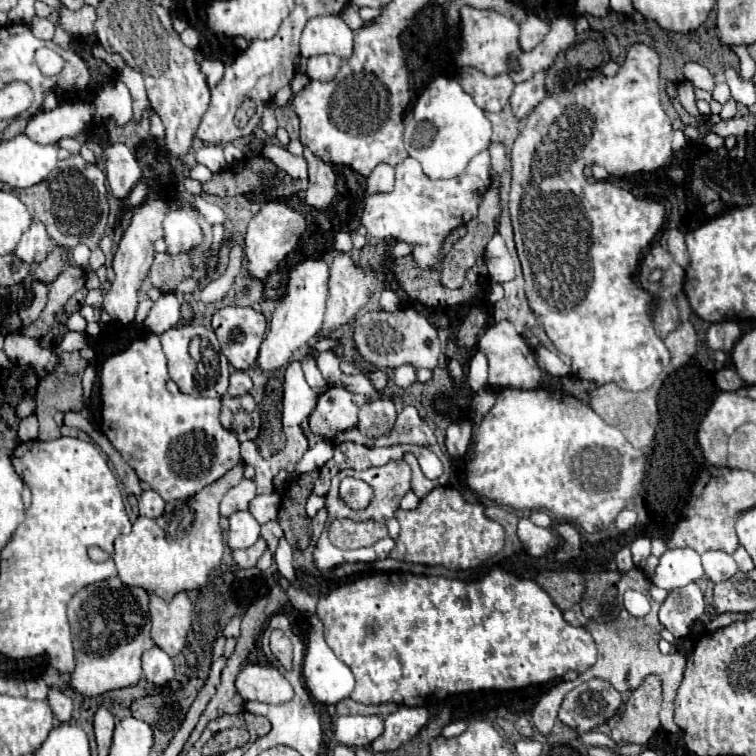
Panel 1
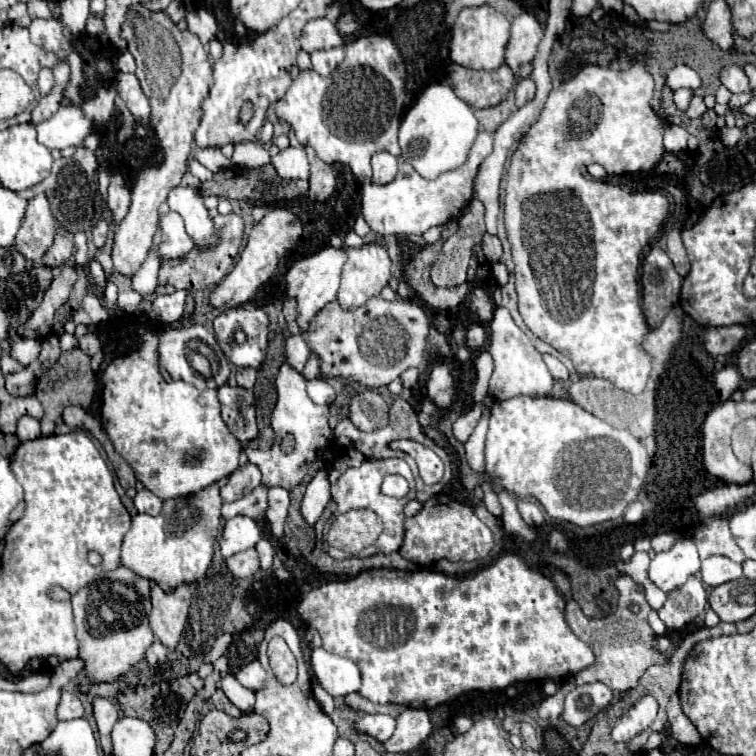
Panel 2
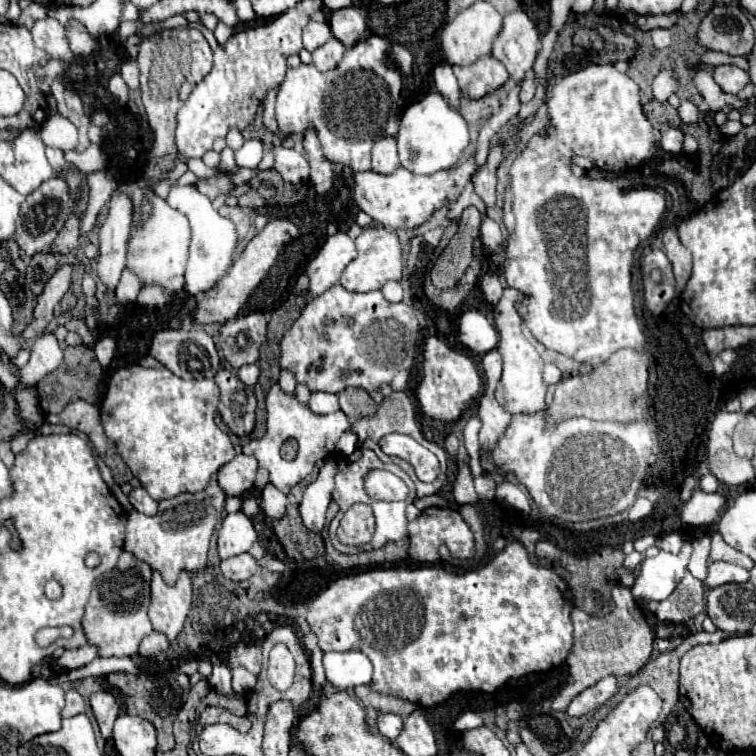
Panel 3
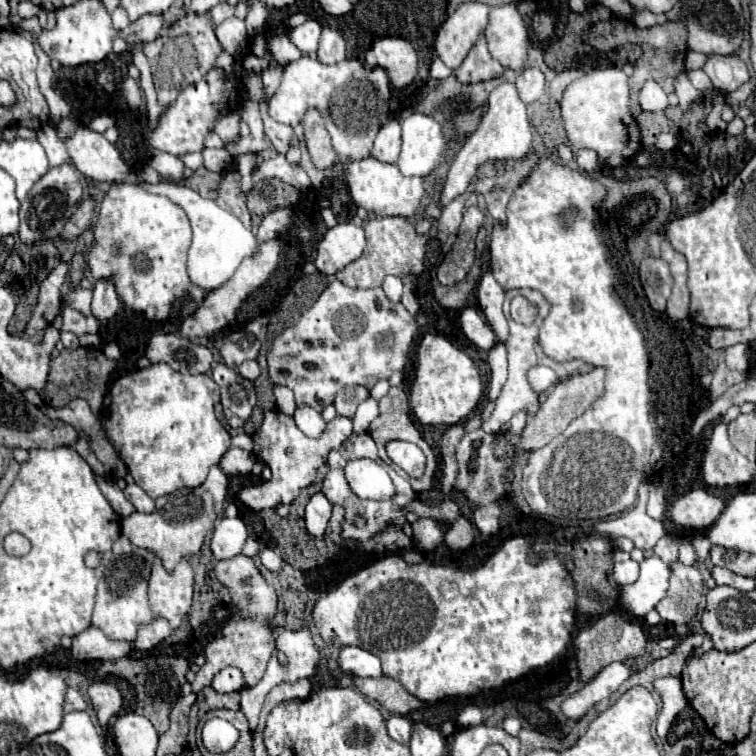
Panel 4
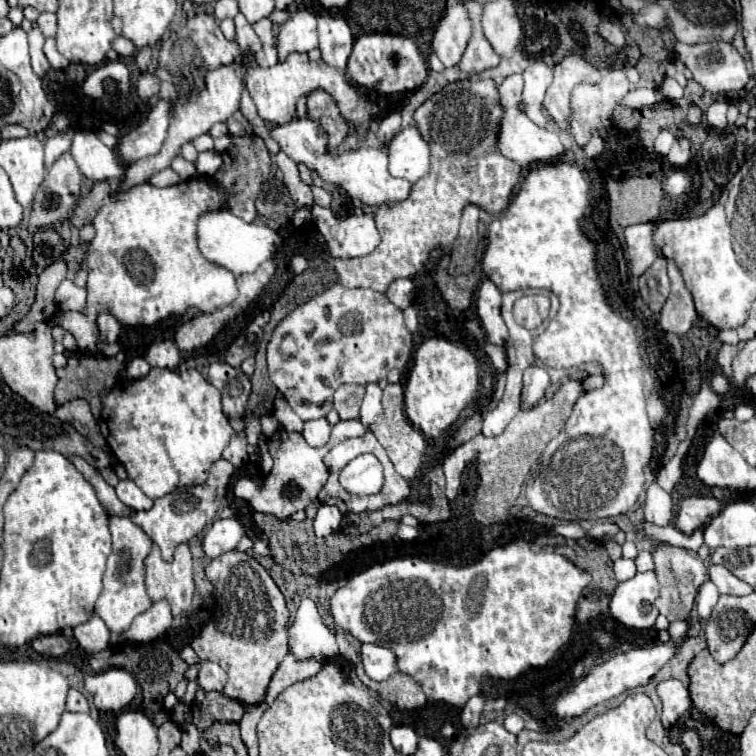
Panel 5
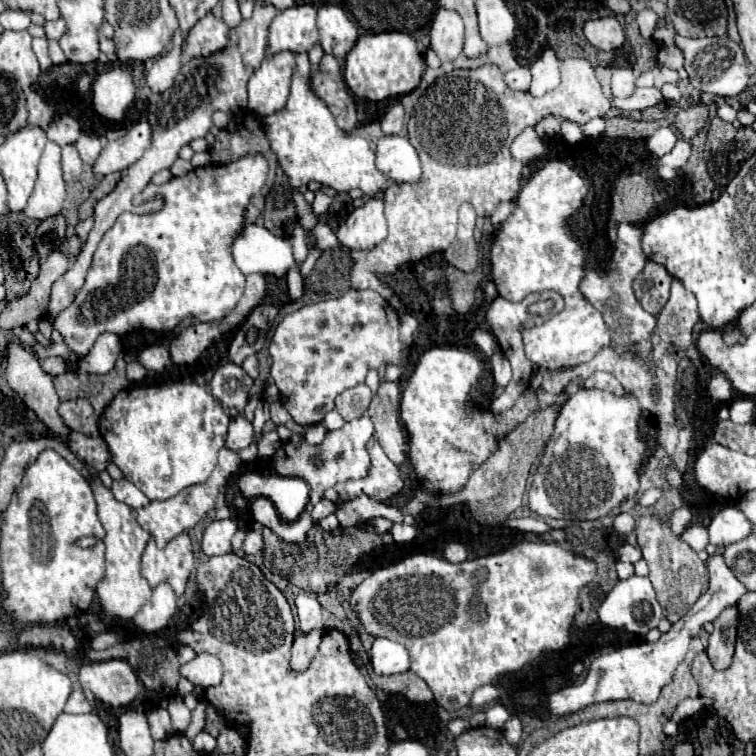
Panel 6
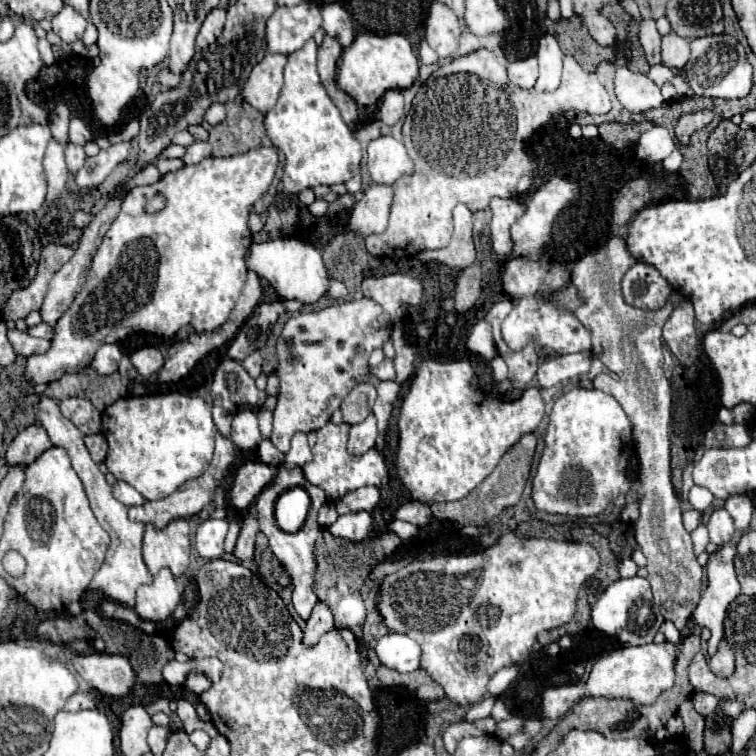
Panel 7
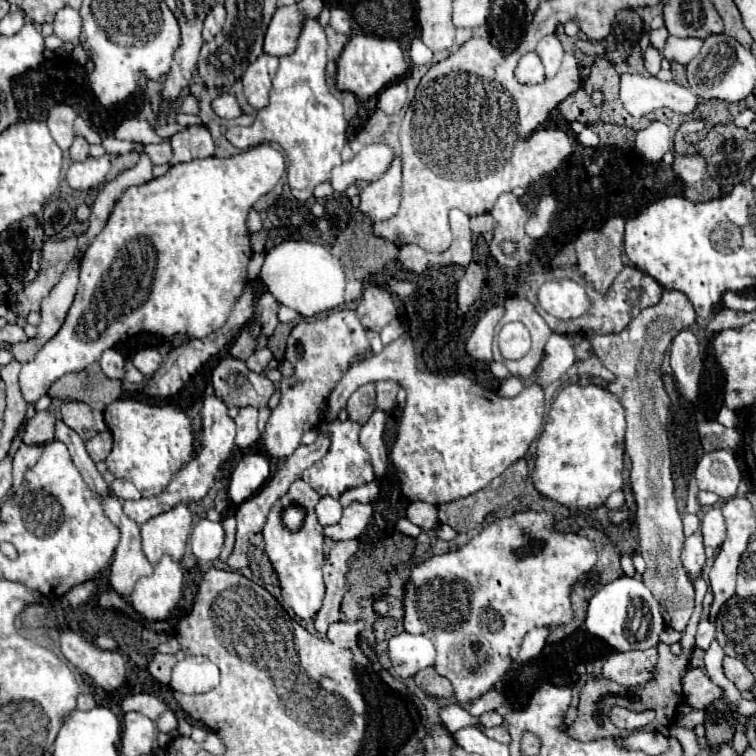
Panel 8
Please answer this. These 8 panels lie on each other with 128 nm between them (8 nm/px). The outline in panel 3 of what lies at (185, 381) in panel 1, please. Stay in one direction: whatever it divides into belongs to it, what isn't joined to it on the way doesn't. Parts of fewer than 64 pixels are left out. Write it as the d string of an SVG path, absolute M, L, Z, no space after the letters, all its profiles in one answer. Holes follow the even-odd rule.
M160 330L154 334L150 344L150 356L154 356L160 364L172 370L176 376L192 376L188 370L180 366L180 346L188 340L190 332L182 330Z

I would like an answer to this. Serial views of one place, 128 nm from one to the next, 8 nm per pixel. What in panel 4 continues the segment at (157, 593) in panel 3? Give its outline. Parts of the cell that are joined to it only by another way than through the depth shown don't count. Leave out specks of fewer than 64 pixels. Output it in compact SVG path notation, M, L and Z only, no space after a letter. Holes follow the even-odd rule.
M154 558L148 580L148 600L154 616L164 616L172 628L178 628L190 610L192 586L194 570L188 558L182 558L172 572L162 566L160 558Z

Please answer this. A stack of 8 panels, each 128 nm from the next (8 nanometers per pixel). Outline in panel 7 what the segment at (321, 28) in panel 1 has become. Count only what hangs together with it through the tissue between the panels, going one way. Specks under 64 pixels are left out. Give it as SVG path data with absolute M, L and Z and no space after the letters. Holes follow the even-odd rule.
M314 2L278 6L266 22L266 44L272 54L292 54L300 50L322 26L322 10Z

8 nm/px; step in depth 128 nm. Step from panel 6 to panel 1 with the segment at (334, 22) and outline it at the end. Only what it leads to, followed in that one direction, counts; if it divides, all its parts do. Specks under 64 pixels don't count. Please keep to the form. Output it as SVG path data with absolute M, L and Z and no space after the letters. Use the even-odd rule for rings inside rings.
M322 54L322 56L312 56L308 60L308 76L314 80L332 80L336 72L340 70L342 60L336 54Z

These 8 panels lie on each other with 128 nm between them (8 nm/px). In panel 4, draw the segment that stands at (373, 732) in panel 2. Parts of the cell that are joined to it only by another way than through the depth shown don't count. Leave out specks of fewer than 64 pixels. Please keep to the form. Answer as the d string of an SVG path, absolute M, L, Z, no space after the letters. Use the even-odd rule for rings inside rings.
M390 716L388 718L388 736L400 744L408 744L412 738L412 724L402 716Z

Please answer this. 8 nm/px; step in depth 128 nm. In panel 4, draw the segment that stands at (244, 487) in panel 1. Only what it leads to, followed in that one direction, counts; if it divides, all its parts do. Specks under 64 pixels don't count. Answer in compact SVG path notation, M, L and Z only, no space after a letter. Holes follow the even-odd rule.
M230 448L220 460L220 466L228 476L248 474L252 470L252 464L254 464L254 454L242 448Z

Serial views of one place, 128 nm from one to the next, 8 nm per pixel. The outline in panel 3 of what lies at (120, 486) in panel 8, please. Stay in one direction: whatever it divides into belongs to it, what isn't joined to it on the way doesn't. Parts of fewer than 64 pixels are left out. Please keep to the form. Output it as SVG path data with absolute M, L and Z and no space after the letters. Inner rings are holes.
M134 488L134 490L128 494L128 500L130 500L130 504L132 504L138 512L142 512L142 514L152 516L152 514L156 514L156 510L158 510L158 502L156 502L144 488Z

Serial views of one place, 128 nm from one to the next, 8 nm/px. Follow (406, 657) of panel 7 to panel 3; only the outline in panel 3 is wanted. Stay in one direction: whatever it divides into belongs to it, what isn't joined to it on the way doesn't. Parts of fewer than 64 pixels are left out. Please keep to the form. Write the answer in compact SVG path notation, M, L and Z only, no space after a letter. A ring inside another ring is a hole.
M326 652L324 654L326 678L338 690L352 690L360 684L372 682L372 662L364 652Z

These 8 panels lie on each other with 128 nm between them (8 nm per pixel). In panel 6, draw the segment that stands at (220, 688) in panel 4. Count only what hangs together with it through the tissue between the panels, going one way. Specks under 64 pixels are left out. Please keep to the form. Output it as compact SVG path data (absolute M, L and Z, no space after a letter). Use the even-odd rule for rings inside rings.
M198 654L192 662L180 666L180 676L198 686L216 686L222 680L222 662L212 654Z

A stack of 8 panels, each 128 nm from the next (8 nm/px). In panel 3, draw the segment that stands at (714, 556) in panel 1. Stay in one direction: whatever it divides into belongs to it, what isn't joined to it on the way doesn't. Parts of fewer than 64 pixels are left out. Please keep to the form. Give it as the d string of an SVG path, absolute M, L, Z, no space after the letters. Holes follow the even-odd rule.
M710 562L708 564L708 578L706 578L706 584L710 588L716 588L716 586L722 586L722 584L730 584L730 582L736 582L736 584L744 584L750 580L750 574L748 570L736 566L736 564L728 564L728 562Z

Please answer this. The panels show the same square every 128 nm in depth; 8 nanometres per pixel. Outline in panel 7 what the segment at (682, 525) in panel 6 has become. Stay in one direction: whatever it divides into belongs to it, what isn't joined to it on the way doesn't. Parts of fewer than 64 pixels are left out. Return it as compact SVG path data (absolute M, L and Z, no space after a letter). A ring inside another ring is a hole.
M686 510L684 512L684 528L688 532L692 532L700 522L702 522L702 514L698 510Z

